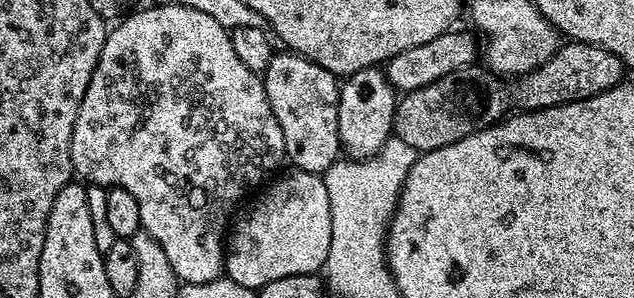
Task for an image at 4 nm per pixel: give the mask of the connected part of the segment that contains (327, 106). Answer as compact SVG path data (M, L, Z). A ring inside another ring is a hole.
M280 50L270 58L262 79L270 110L274 110L278 126L282 126L282 142L287 163L301 172L323 174L342 156L338 138L338 77L296 52Z

